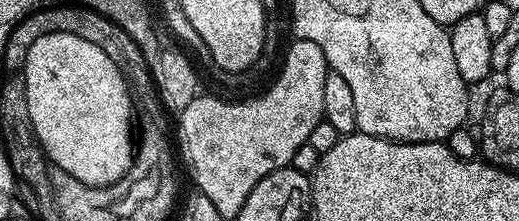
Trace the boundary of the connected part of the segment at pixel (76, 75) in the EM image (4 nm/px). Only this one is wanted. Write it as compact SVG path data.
M51 32L47 36L39 36L35 44L27 52L27 60L23 67L25 79L25 91L27 92L27 112L31 116L31 124L35 128L35 136L41 141L41 148L45 151L45 157L56 169L62 169L75 176L75 180L92 187L114 185L128 172L135 161L135 134L133 138L133 110L134 103L131 101L131 89L126 82L125 75L116 66L115 60L99 46L97 41L83 40L83 36L75 36L71 32Z

